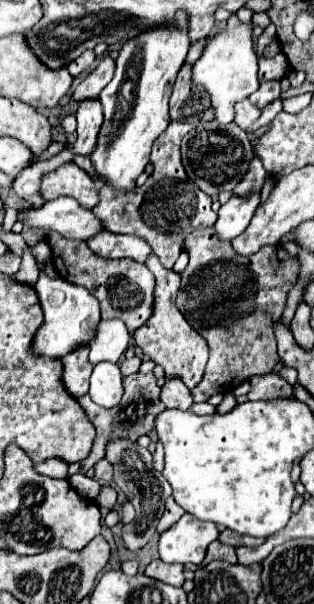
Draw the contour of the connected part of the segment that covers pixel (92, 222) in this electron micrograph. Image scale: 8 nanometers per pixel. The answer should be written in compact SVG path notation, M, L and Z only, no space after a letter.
M57 197L47 201L39 209L27 209L19 213L21 223L29 223L31 231L39 241L45 241L45 231L55 229L67 239L91 239L95 233L103 231L103 221L91 213L91 209L81 207L71 197Z

